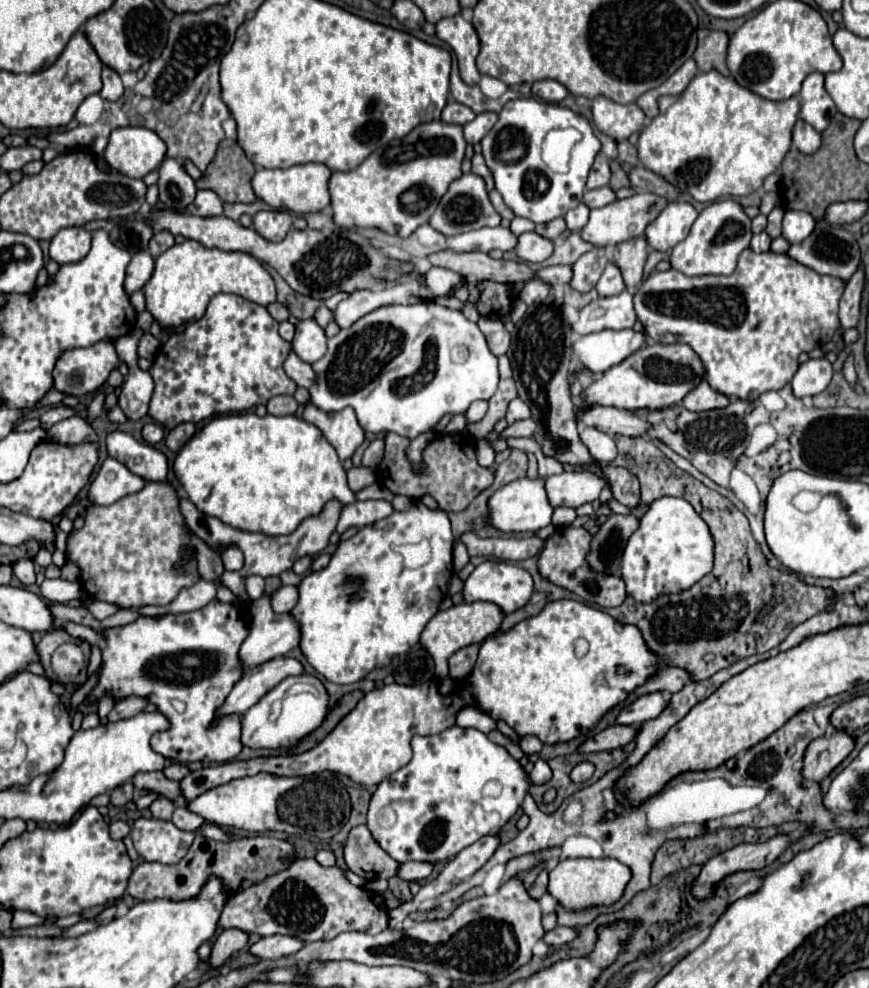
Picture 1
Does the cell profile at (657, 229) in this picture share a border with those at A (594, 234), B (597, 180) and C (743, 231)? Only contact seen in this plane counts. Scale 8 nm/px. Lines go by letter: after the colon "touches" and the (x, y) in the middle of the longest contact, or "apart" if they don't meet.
A: touches (654, 219)
B: apart
C: touches (686, 235)

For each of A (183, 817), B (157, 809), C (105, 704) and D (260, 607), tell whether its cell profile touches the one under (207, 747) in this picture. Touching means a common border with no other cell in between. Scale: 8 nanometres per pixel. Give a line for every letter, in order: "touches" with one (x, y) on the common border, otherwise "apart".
A: apart
B: apart
C: touches (107, 691)
D: touches (241, 646)

